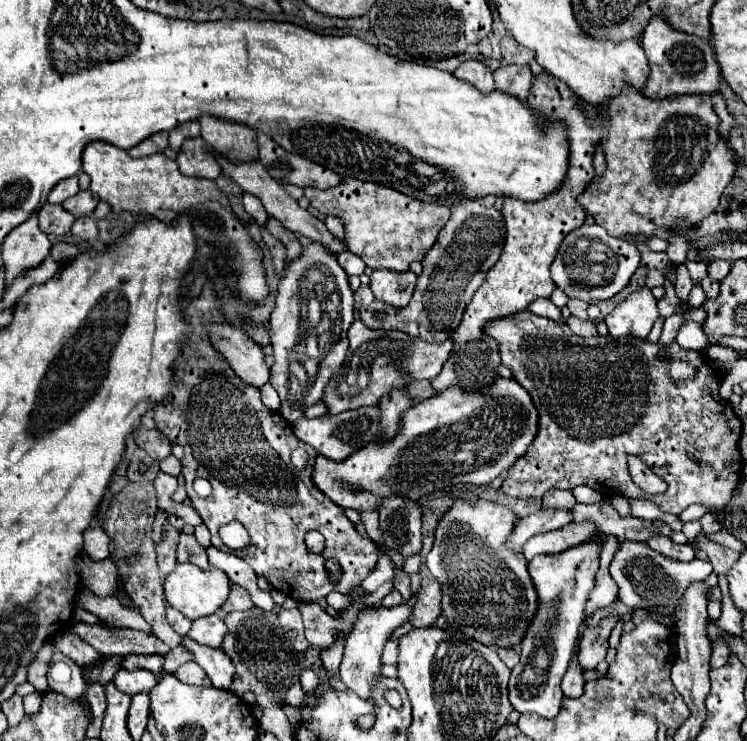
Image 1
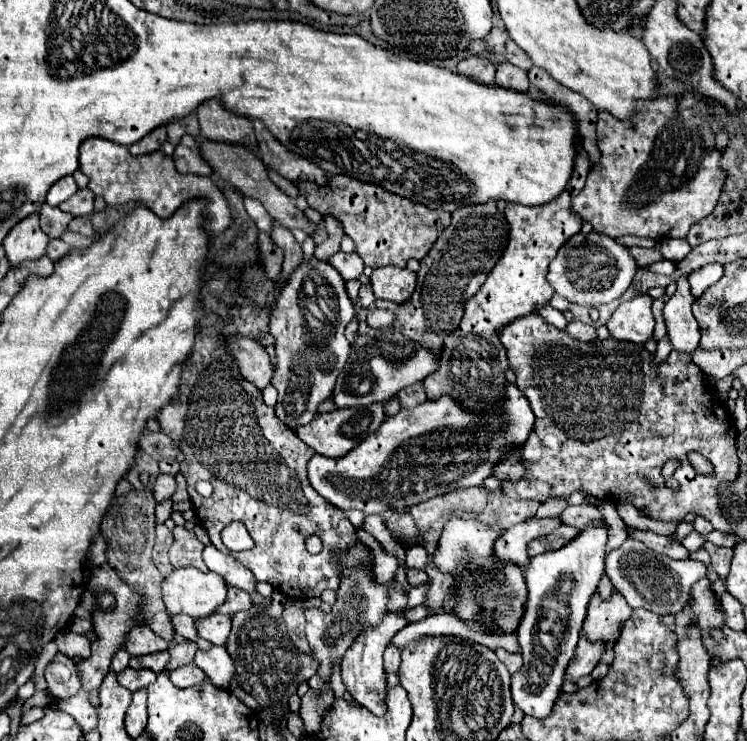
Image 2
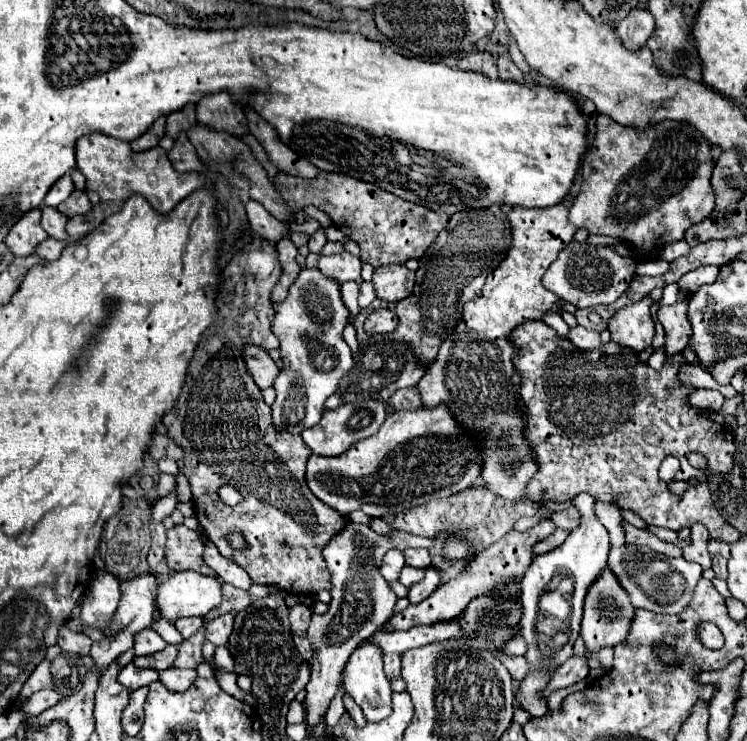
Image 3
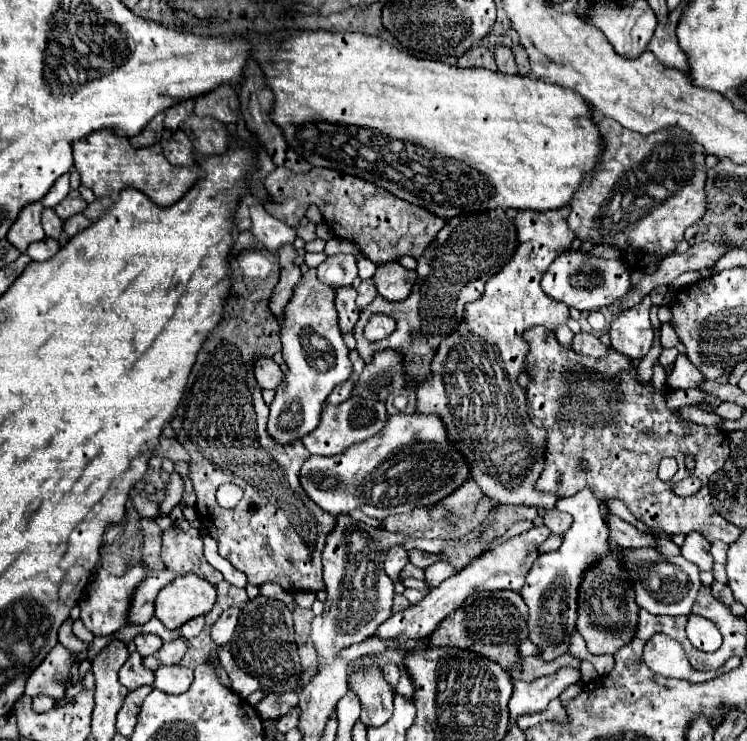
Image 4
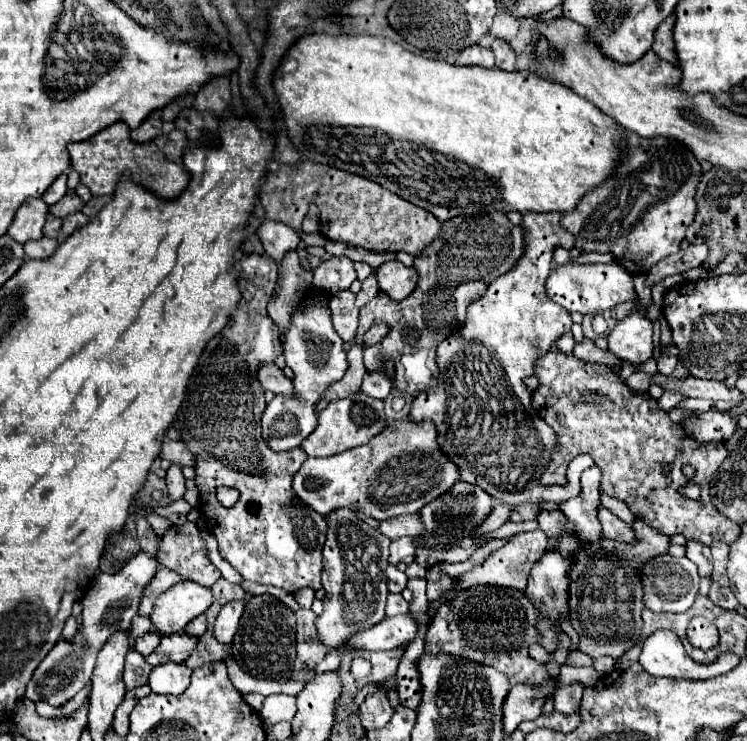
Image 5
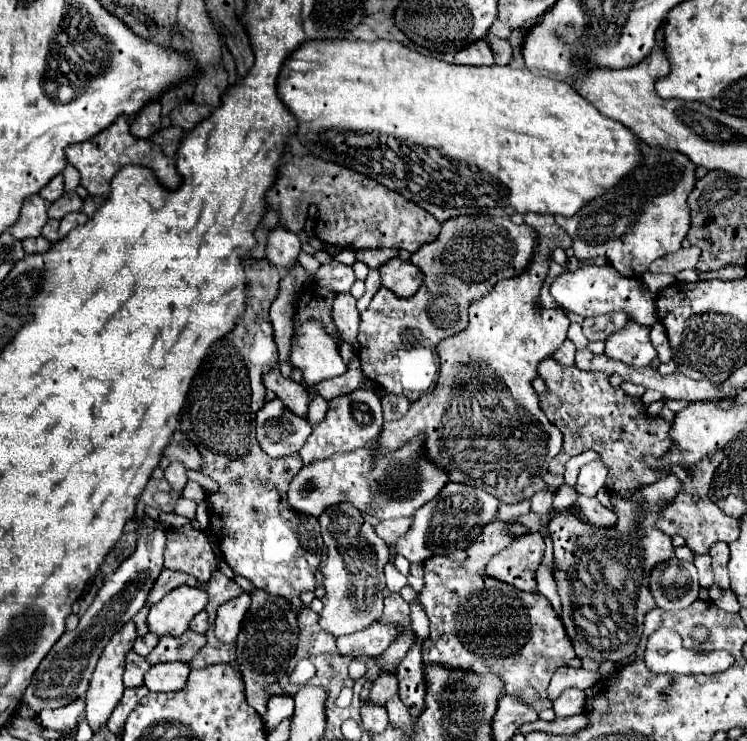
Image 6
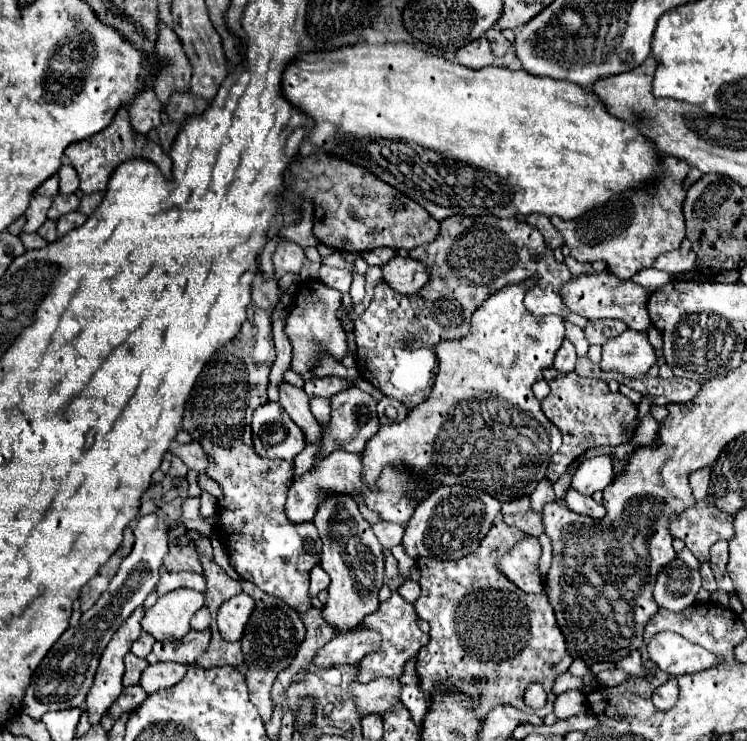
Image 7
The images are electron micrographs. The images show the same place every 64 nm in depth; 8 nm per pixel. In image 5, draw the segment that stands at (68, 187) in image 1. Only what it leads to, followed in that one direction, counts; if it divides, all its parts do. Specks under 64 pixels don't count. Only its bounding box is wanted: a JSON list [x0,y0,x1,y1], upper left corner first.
[42,174,66,206]

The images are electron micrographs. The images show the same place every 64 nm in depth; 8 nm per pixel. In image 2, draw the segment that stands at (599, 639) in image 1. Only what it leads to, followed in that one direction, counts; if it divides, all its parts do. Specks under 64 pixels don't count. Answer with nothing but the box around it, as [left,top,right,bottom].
[564,636,604,682]

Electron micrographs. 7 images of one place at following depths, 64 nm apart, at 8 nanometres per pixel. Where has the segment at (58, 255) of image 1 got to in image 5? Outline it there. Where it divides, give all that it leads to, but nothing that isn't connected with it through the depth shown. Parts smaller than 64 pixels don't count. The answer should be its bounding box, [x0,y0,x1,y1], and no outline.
[24,236,58,258]

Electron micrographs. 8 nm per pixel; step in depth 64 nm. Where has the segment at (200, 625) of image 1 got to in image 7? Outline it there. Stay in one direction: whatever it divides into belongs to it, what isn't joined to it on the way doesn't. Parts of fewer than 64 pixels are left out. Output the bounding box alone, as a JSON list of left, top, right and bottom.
[218,592,254,642]

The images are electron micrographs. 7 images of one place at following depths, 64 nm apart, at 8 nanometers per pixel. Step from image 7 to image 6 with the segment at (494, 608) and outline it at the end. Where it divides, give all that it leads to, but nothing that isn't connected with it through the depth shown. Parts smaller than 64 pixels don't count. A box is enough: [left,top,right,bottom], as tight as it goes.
[418,520,574,712]

